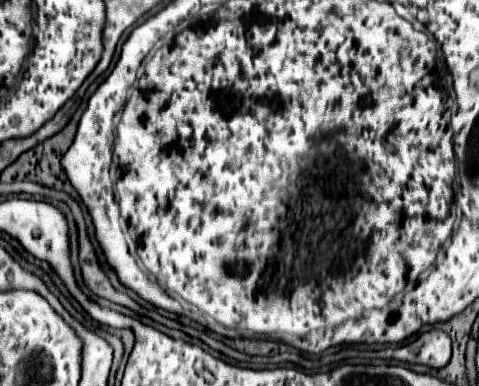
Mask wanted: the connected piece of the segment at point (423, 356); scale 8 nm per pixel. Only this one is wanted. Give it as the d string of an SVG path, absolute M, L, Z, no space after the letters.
M430 328L420 332L416 340L406 342L396 348L386 348L384 358L396 358L410 364L424 364L432 368L442 368L448 364L452 354L452 340L446 332Z

